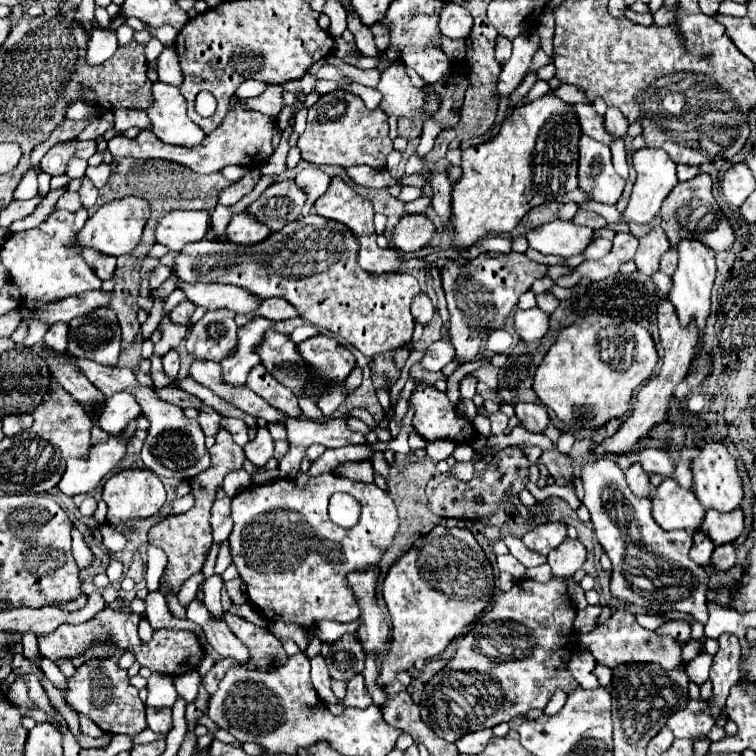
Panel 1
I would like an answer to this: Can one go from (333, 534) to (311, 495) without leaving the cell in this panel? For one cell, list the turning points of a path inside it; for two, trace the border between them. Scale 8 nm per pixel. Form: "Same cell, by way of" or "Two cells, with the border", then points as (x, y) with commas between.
Same cell, by way of (310, 518)

